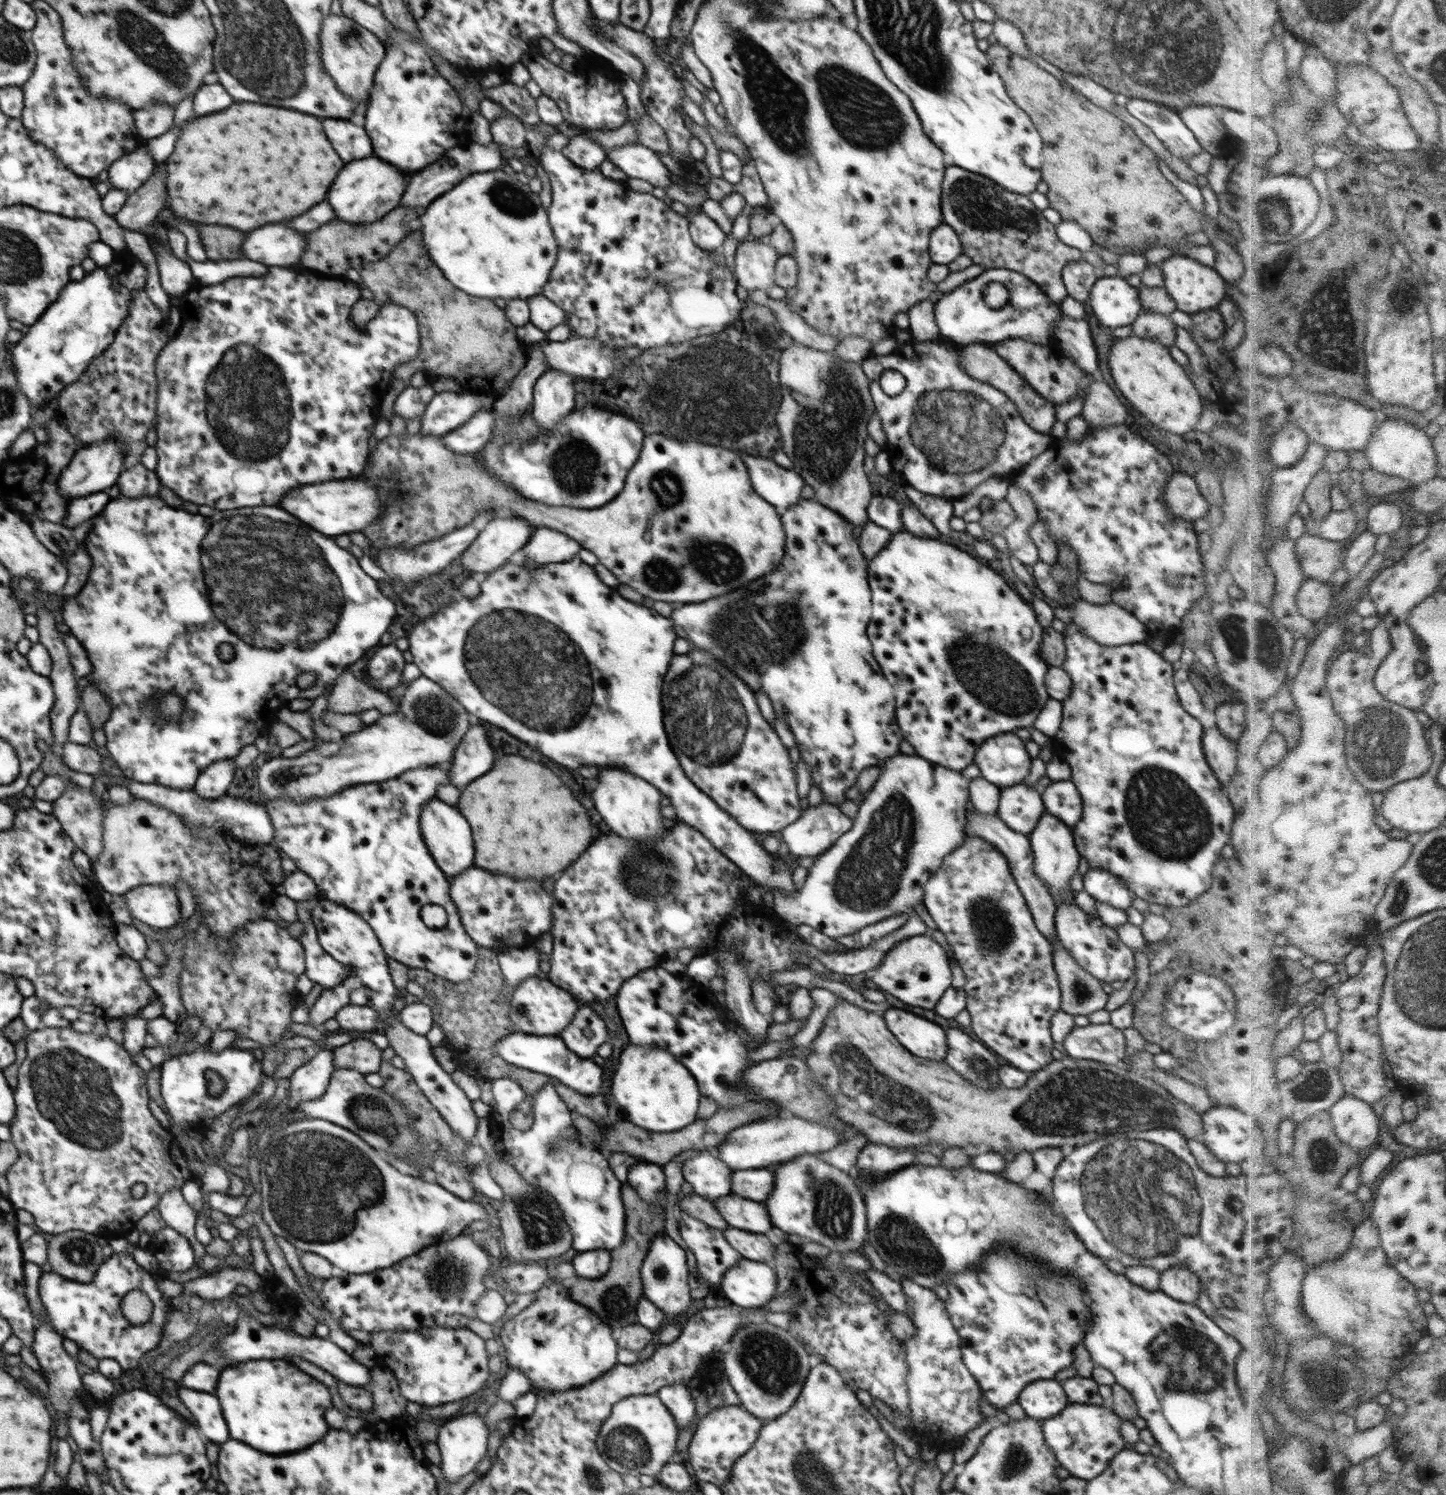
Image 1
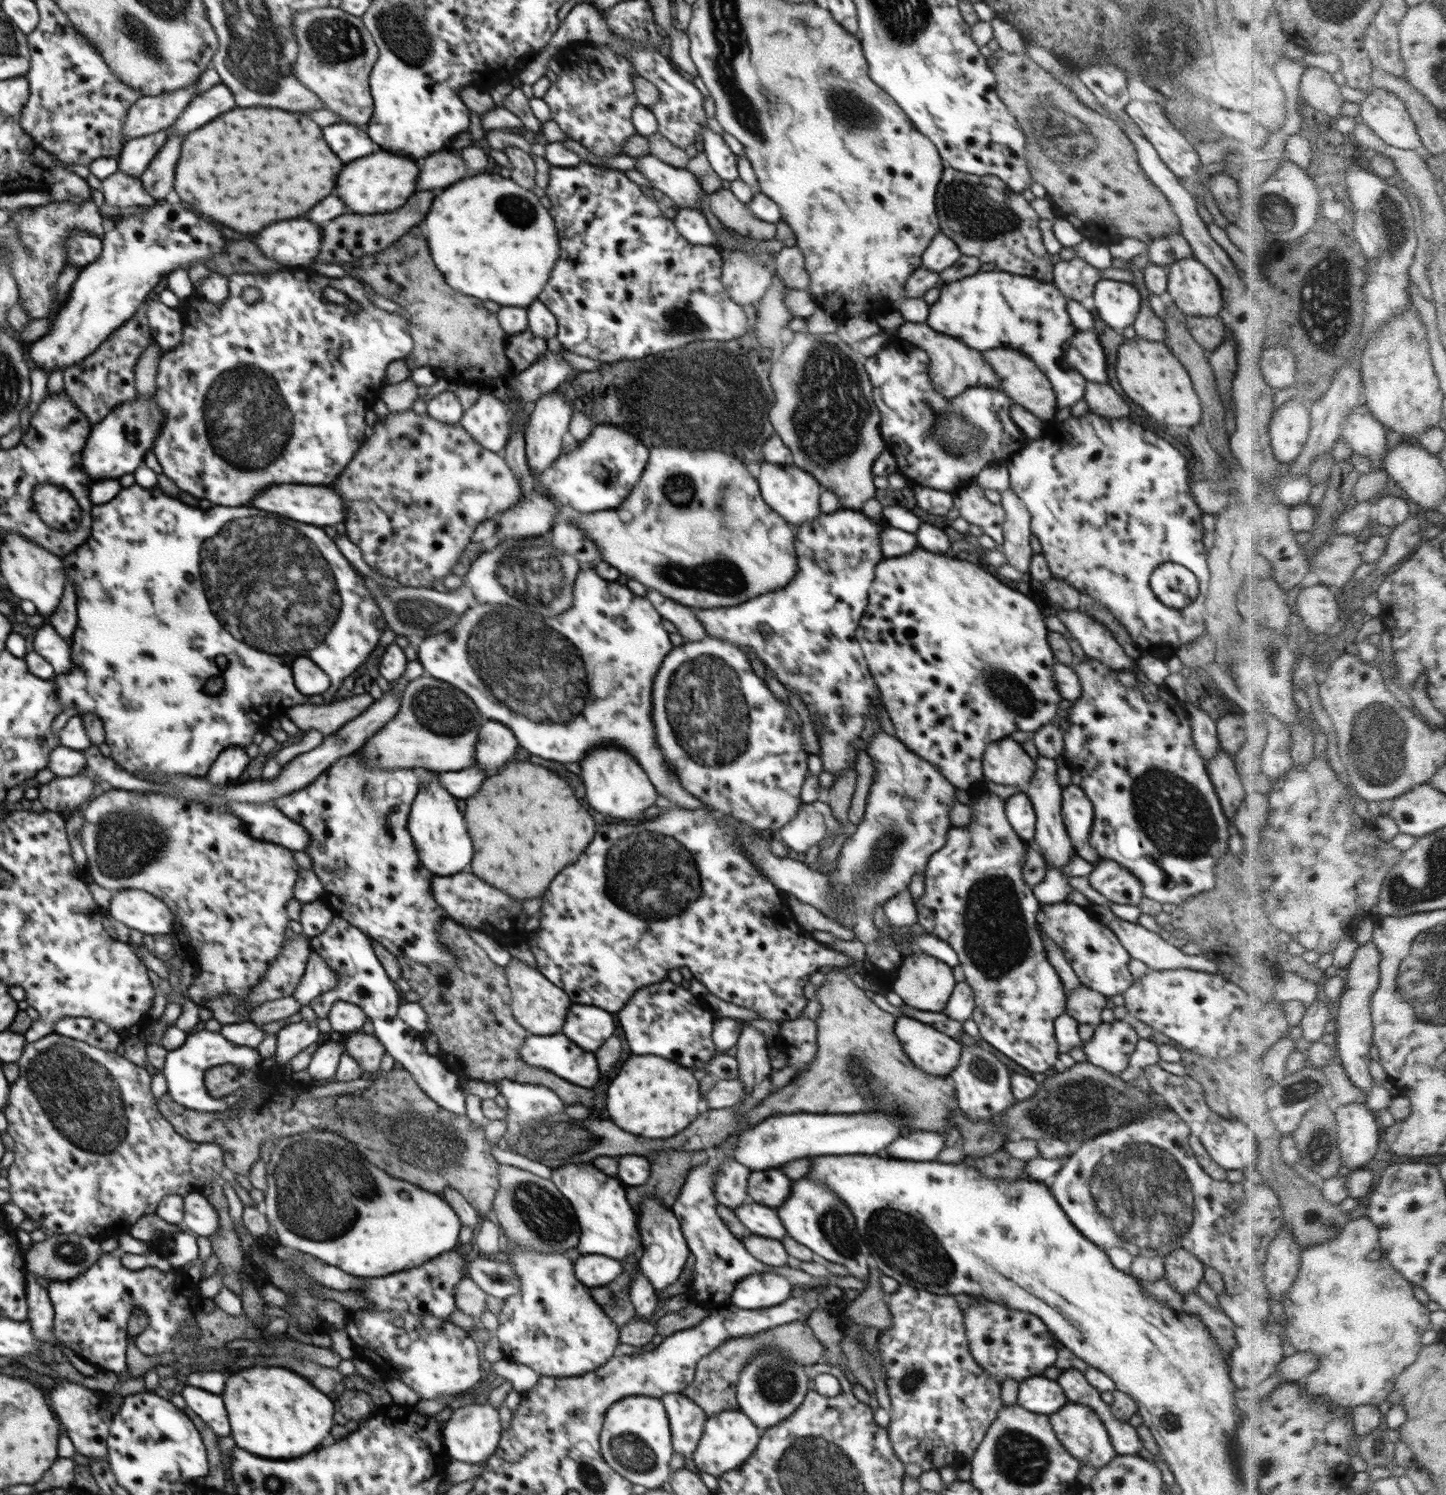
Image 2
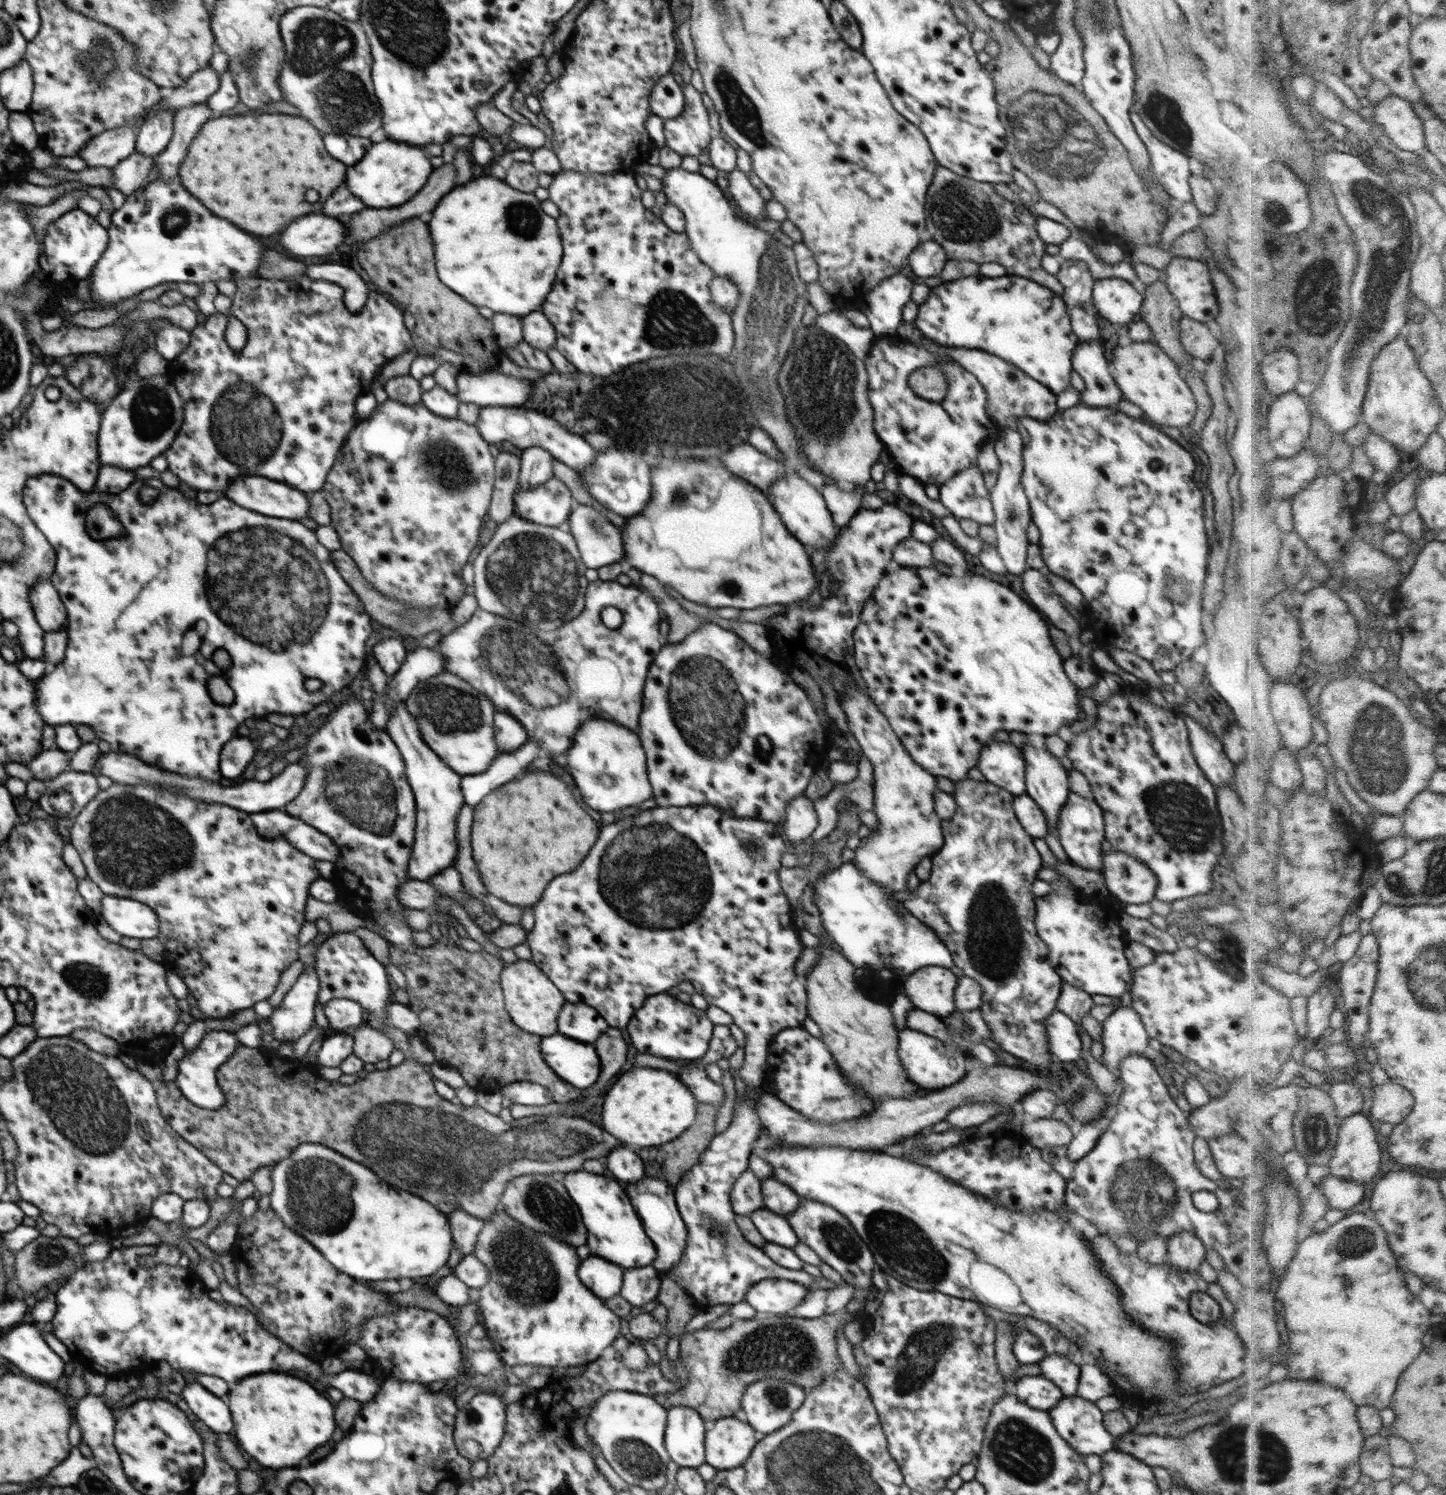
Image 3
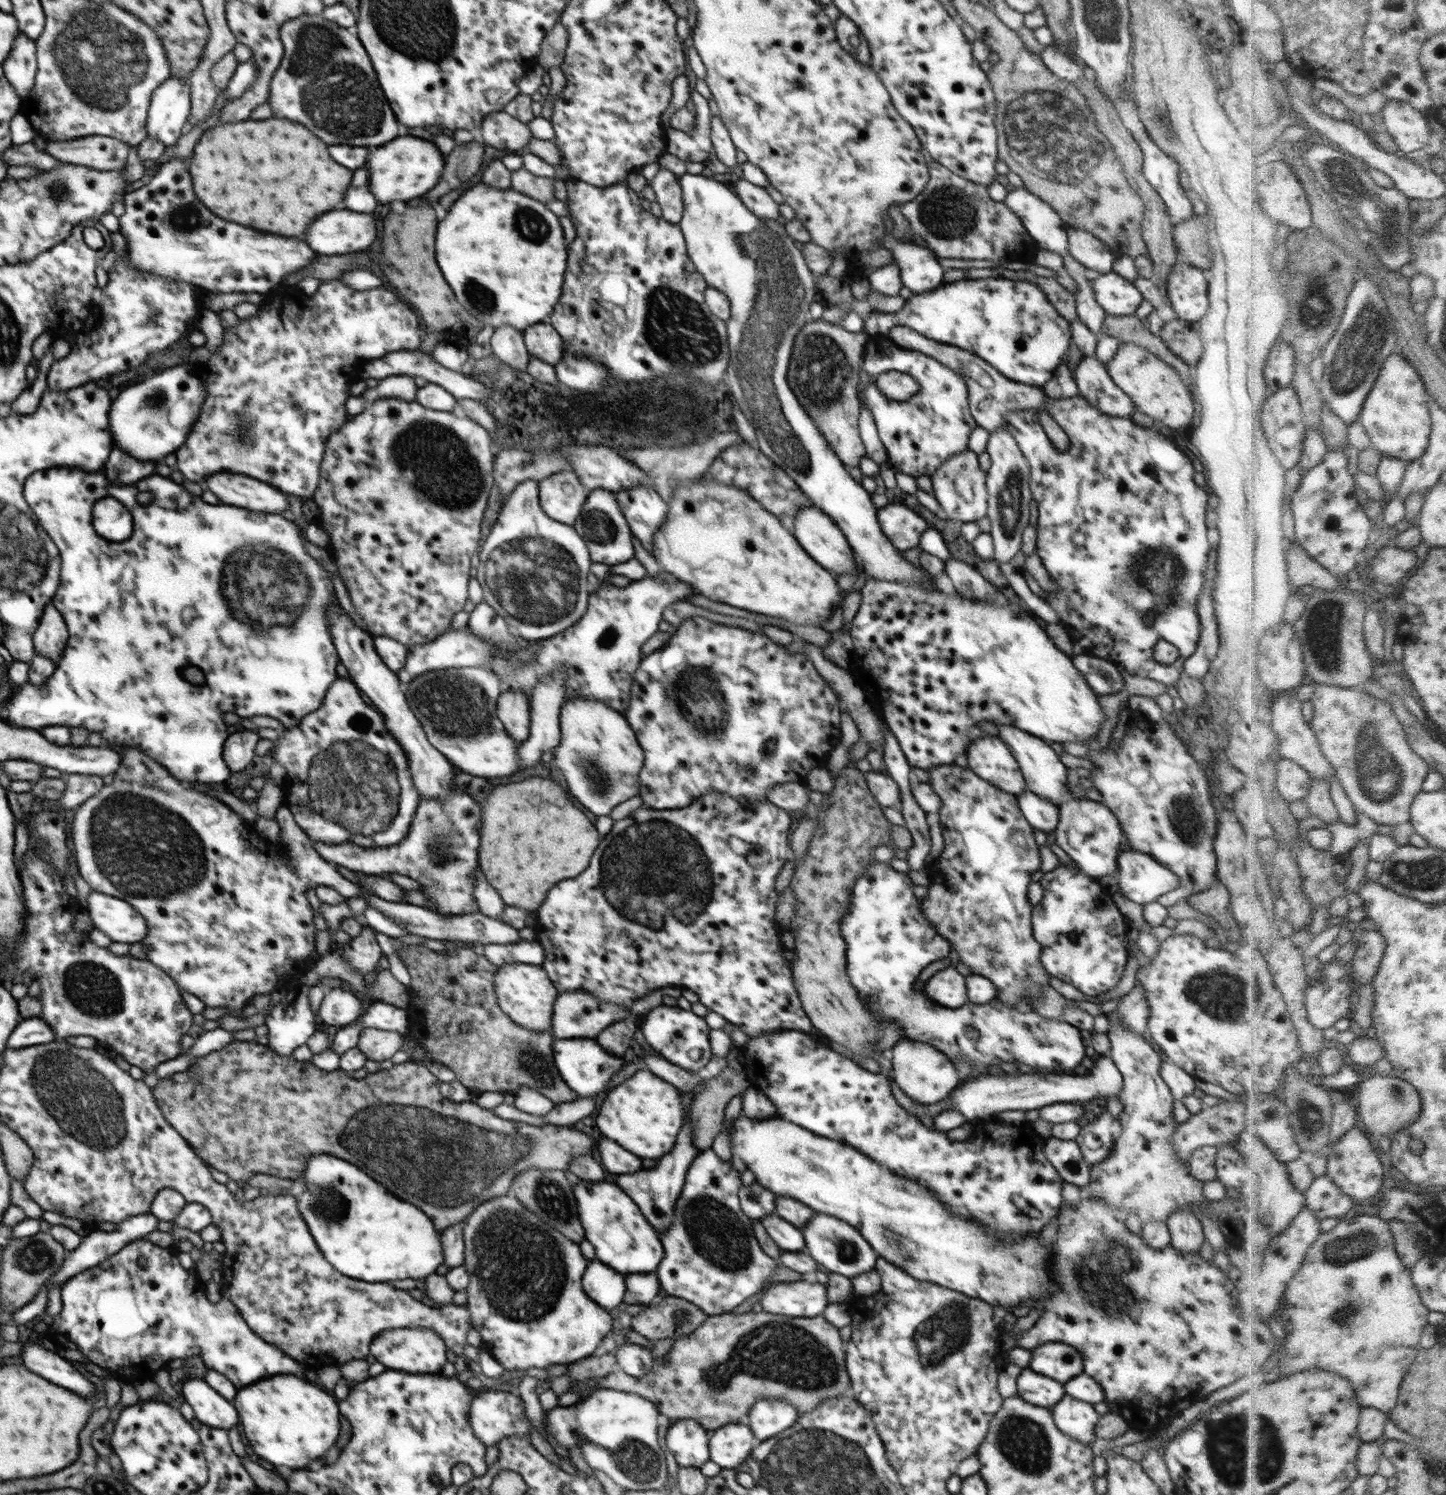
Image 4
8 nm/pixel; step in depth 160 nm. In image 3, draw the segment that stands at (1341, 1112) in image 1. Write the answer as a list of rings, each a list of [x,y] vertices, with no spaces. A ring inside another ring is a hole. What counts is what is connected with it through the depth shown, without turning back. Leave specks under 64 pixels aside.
[[[1359,1112],[1341,1125],[1341,1139],[1337,1146],[1337,1154],[1333,1158],[1331,1169],[1334,1175],[1357,1180],[1366,1184],[1375,1184],[1374,1176],[1382,1170],[1382,1144],[1378,1142],[1378,1132],[1370,1120],[1368,1112]]]

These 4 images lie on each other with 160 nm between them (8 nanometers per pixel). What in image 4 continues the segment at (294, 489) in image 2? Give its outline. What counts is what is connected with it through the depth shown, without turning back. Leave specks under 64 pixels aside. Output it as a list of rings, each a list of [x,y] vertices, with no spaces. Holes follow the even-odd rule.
[[[210,474],[202,487],[216,494],[224,504],[234,504],[256,512],[280,514],[290,506],[290,498],[284,492],[248,476]]]

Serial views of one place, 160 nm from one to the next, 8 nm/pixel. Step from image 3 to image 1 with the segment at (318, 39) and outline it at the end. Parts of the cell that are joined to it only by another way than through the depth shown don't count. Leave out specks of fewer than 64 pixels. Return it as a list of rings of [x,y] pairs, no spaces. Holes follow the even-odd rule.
[[[330,13],[320,28],[320,59],[330,78],[338,84],[338,90],[350,96],[356,103],[366,103],[373,88],[373,78],[385,58],[385,46],[372,34],[350,20],[346,15]]]

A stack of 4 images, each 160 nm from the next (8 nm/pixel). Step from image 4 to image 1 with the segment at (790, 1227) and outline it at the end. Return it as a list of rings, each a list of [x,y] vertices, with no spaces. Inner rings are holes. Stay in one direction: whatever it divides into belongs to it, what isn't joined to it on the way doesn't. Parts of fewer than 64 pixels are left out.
[[[731,1193],[717,1198],[714,1204],[732,1228],[765,1234],[773,1227],[765,1203],[761,1204]]]

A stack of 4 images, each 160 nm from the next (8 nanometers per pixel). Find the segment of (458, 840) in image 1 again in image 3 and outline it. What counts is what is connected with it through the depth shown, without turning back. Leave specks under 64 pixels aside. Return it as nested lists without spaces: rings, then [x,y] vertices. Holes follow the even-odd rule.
[[[404,702],[396,703],[389,714],[385,730],[401,752],[405,764],[406,784],[411,787],[416,809],[415,841],[410,855],[407,872],[412,879],[428,880],[437,872],[453,866],[457,859],[457,816],[465,803],[460,781],[445,762],[434,754],[421,737],[416,719]]]

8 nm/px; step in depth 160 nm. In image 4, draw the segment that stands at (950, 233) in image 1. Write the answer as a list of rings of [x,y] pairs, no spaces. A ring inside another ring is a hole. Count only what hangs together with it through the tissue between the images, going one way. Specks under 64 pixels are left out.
[[[899,241],[892,251],[900,269],[902,284],[914,295],[934,291],[945,284],[945,267],[940,265],[938,257],[930,248]]]

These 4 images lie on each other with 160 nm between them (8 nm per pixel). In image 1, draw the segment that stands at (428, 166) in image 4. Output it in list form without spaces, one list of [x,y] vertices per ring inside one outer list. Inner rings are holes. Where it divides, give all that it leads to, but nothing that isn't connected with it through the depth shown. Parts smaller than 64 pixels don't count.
[[[370,156],[364,160],[354,160],[342,168],[328,192],[328,202],[336,212],[336,219],[350,224],[373,223],[401,204],[404,188],[406,176],[398,168]]]

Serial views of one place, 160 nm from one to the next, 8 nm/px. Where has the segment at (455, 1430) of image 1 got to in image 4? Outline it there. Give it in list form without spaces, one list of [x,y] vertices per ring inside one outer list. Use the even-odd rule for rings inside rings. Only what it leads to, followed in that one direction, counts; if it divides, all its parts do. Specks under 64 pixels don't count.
[[[508,1391],[475,1393],[469,1412],[469,1423],[486,1446],[508,1436],[530,1439],[533,1426],[524,1413],[524,1402]]]

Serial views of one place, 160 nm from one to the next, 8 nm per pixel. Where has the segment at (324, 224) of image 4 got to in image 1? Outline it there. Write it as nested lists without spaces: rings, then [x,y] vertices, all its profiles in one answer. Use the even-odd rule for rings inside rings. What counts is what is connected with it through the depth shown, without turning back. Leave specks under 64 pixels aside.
[[[270,224],[252,230],[244,240],[243,256],[269,268],[287,268],[298,265],[305,251],[302,234],[284,224]]]

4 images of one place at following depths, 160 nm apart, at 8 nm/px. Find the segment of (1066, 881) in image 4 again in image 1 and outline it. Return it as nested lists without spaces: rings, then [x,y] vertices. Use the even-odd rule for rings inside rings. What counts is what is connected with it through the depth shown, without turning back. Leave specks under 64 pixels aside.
[[[1068,903],[1056,909],[1055,929],[1063,947],[1097,980],[1106,983],[1125,982],[1135,973],[1133,950],[1118,938],[1112,927],[1106,926],[1100,918],[1087,914],[1078,905]]]

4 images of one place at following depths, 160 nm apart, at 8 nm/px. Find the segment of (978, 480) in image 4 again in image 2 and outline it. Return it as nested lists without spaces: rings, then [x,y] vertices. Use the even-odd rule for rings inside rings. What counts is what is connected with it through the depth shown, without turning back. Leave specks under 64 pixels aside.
[[[970,481],[953,495],[954,506],[970,524],[982,528],[997,544],[1003,543],[1003,523],[1006,518],[1001,505],[992,504],[986,499],[984,489],[978,481]]]

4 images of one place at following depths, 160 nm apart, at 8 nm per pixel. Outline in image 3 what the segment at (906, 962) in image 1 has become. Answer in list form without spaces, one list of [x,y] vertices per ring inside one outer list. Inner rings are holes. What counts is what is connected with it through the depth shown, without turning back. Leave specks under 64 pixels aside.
[[[926,966],[904,978],[903,988],[916,1009],[943,1019],[955,1012],[958,977],[949,968]]]

